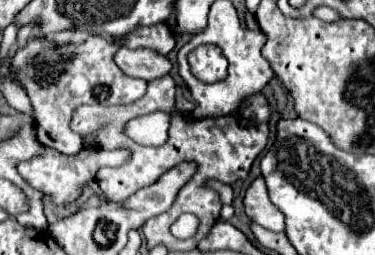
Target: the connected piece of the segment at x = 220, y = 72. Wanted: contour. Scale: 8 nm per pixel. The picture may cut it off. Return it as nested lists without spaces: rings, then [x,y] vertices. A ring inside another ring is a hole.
[[[200,46],[190,52],[192,74],[199,80],[212,83],[213,80],[224,80],[228,76],[228,62],[220,48]]]

